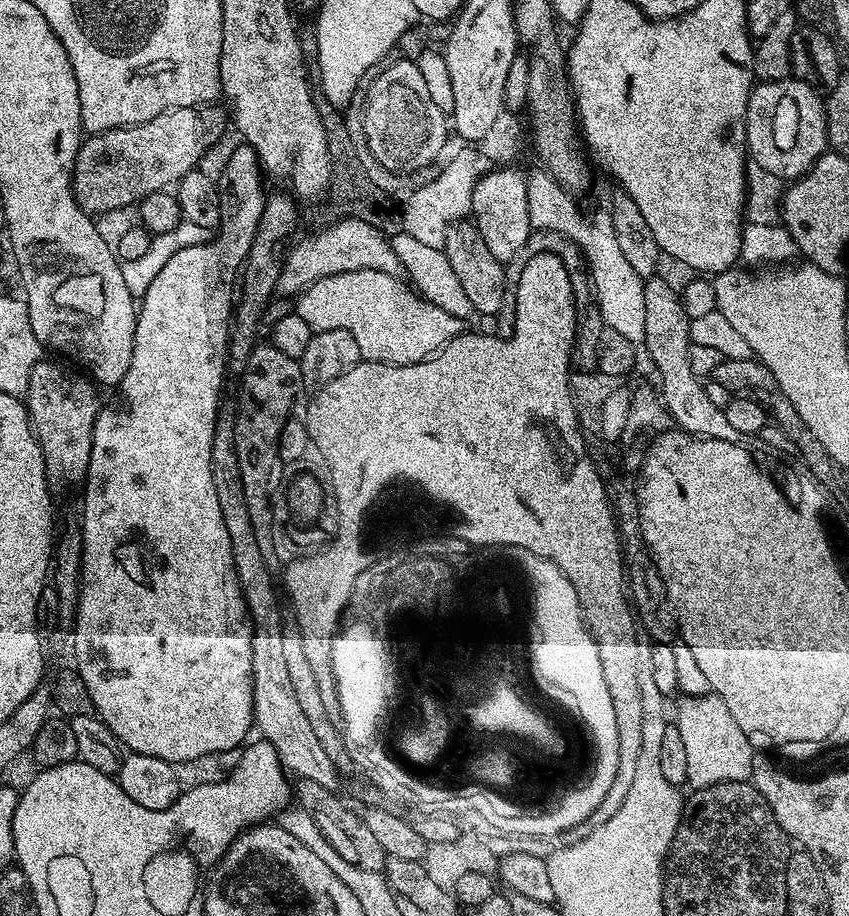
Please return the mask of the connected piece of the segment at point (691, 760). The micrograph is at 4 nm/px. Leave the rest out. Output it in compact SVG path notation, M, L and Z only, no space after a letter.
M684 700L680 704L680 732L684 732L686 778L693 789L718 782L751 781L754 746L728 716L728 708L720 700Z

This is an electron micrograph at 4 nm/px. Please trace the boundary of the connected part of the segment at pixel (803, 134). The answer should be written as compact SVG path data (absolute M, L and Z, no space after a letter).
M795 78L757 83L748 99L746 138L748 156L759 166L785 182L799 180L828 148L821 93Z

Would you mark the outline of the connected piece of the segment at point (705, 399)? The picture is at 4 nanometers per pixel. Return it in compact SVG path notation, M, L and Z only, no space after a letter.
M649 279L644 286L646 338L642 347L650 350L655 371L657 373L660 371L658 379L664 383L666 402L676 415L676 420L680 420L684 428L692 428L692 432L704 432L706 438L724 436L725 439L743 440L744 436L738 434L738 430L731 428L723 408L714 406L714 403L710 402L707 387L702 383L701 377L694 374L692 364L688 361L688 349L693 343L688 336L690 321L684 309L684 303L680 300L680 292L660 279Z

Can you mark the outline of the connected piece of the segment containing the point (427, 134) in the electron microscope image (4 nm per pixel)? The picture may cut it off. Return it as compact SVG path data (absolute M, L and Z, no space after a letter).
M415 59L396 60L389 68L383 68L371 77L368 93L367 88L363 93L368 152L388 172L416 172L439 158L448 132L450 136L450 124L445 112L434 106Z

